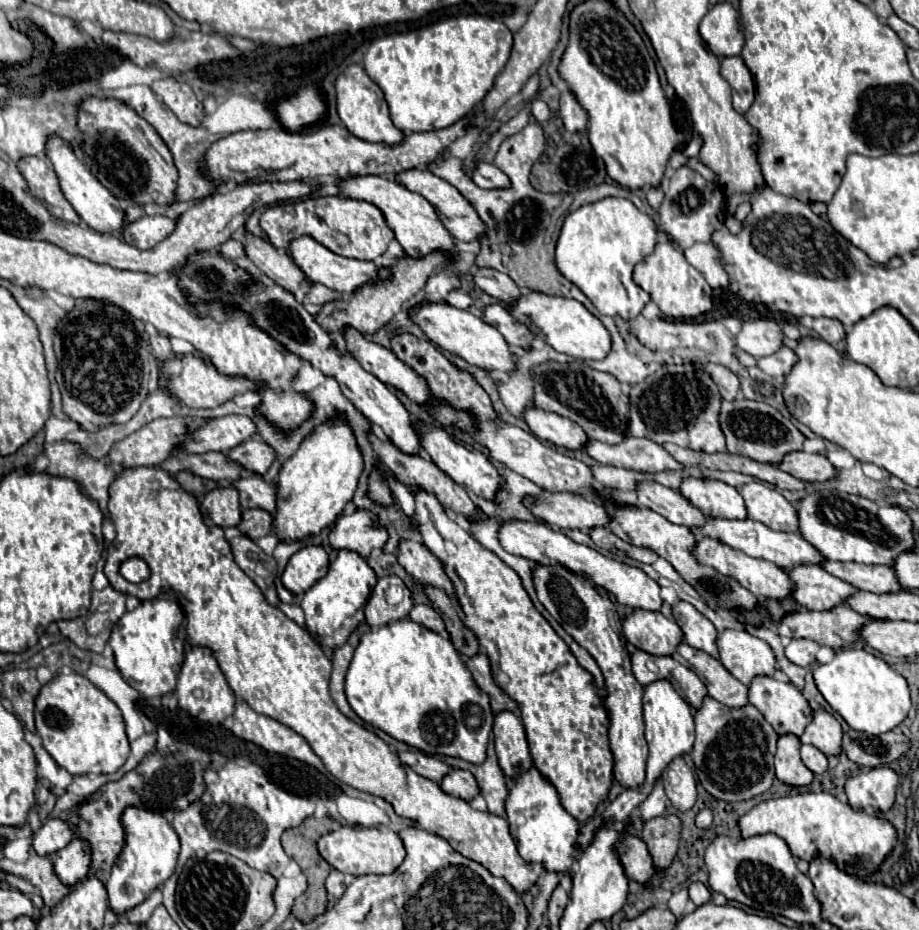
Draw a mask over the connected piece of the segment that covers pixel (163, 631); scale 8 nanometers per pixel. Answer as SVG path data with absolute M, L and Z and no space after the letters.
M164 598L142 602L136 610L126 612L112 628L108 644L114 650L114 662L124 680L140 684L144 698L164 696L176 688L176 678L184 662L184 634L180 630L184 620L182 608Z

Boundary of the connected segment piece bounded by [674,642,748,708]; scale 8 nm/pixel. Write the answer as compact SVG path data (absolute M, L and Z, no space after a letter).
M680 642L676 646L674 658L678 658L680 662L688 662L688 666L706 684L708 696L712 696L714 700L718 700L730 708L740 708L740 706L748 704L748 688L740 680L732 678L732 674L728 674L728 670L724 670L720 660L712 658L710 654L706 654L702 650L688 646L686 642Z

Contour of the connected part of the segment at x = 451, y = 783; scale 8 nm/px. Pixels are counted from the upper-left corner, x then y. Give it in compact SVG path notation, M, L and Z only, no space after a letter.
M450 770L442 778L440 788L446 794L456 796L456 798L462 798L462 800L472 800L478 794L476 780L472 778L472 774L468 774L468 770Z

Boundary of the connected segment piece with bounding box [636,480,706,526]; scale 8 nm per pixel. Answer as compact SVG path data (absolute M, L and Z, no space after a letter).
M644 480L636 482L636 494L638 494L638 504L646 506L664 518L668 518L674 524L682 526L700 526L700 522L706 522L706 516L692 506L678 490L666 488L658 482Z

